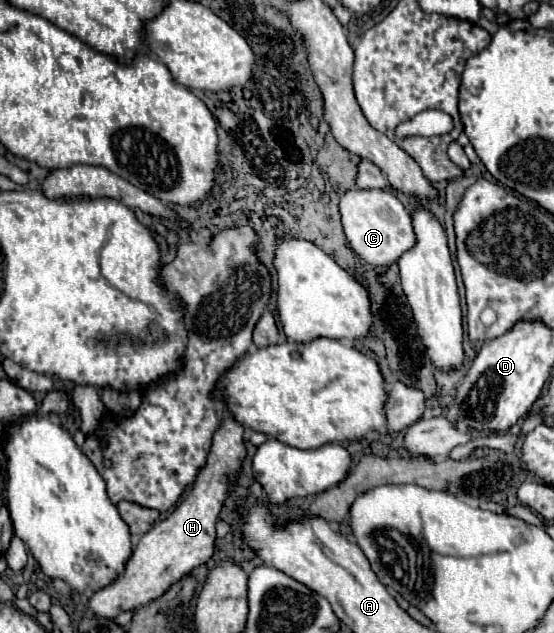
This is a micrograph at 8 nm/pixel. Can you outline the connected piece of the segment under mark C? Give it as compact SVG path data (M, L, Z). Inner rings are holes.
M352 189L340 197L340 215L350 247L366 263L374 267L388 267L396 263L406 251L416 245L412 217L402 201L384 189Z

